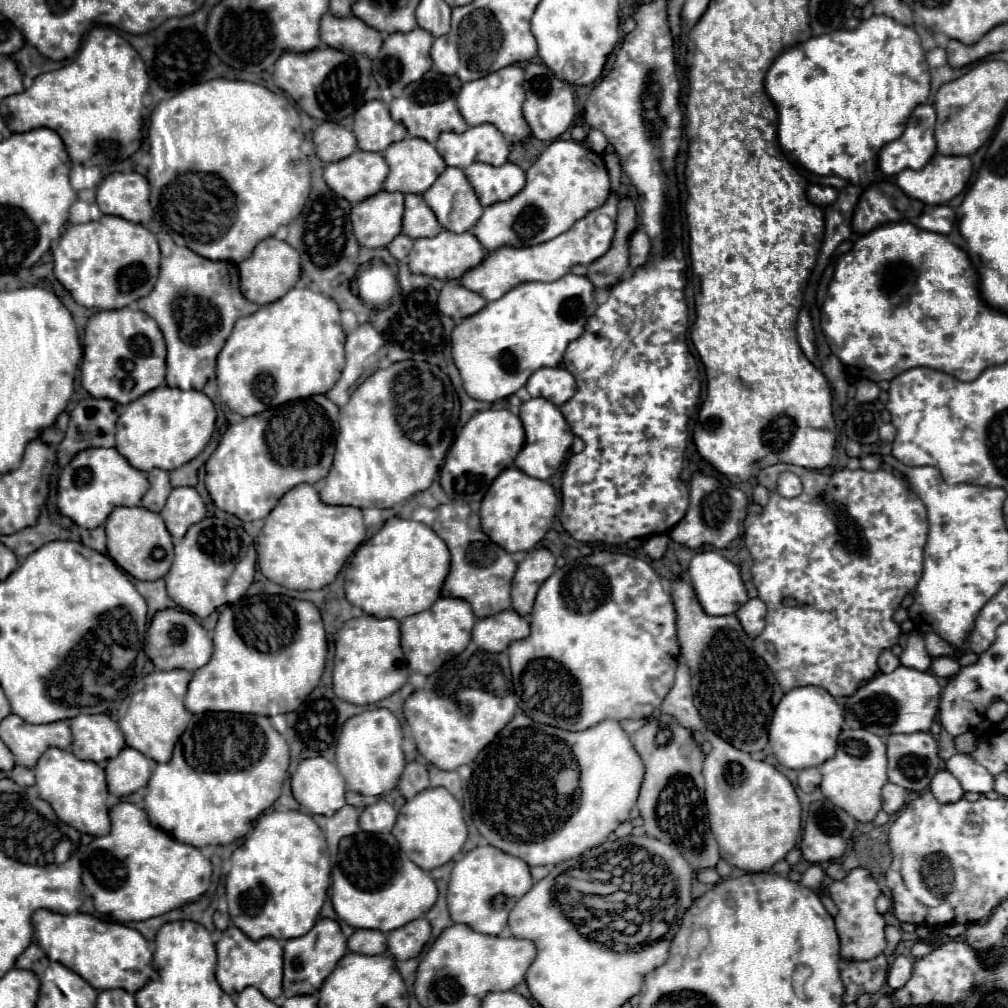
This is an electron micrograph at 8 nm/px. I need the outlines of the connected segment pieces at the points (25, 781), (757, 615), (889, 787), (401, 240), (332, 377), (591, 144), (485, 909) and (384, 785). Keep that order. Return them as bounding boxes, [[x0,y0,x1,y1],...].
[[9,765,35,787],[737,599,767,637],[883,783,907,815],[387,235,413,261],[217,289,345,417],[585,129,608,154],[447,845,533,937],[335,709,405,795]]

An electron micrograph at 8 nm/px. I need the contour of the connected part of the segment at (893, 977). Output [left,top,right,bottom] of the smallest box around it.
[887,955,913,989]

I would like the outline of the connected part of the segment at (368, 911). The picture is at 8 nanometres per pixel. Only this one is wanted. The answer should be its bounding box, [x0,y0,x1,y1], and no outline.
[331,833,437,933]

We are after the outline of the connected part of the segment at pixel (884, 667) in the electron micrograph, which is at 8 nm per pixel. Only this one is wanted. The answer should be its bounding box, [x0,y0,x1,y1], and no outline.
[879,649,899,673]

